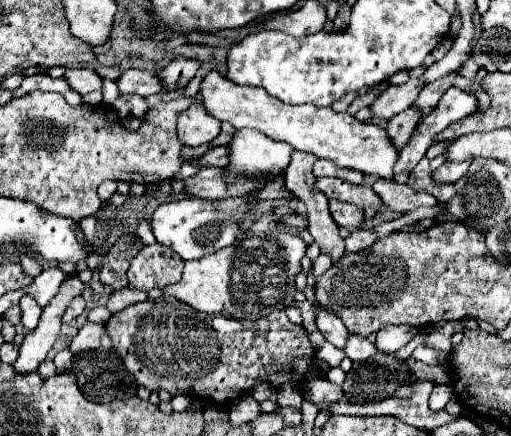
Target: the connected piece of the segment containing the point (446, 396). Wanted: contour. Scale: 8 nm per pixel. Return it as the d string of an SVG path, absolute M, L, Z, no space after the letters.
M435 385L429 399L430 408L434 411L445 408L448 401L452 398L453 391L448 385Z

